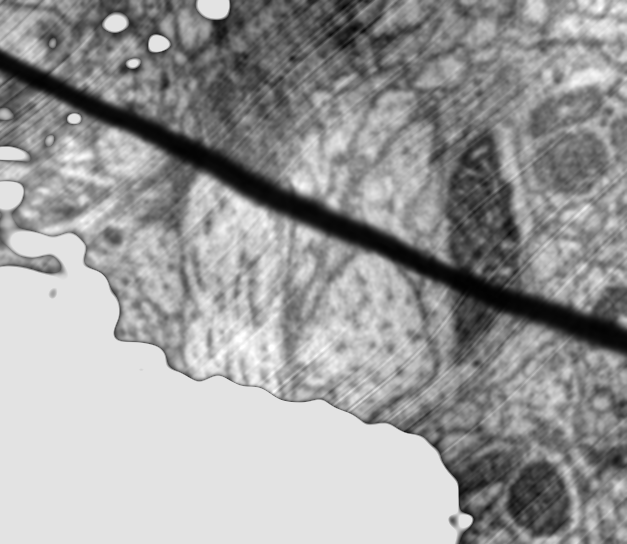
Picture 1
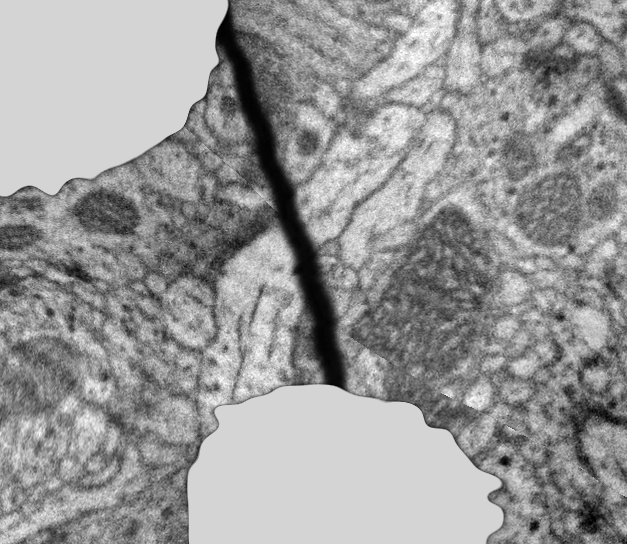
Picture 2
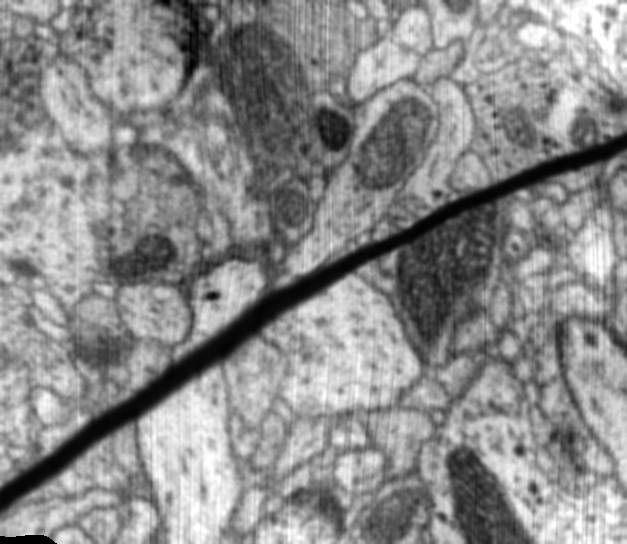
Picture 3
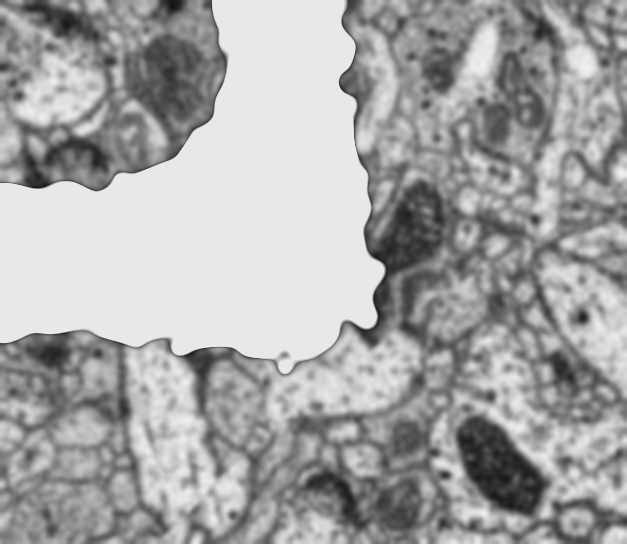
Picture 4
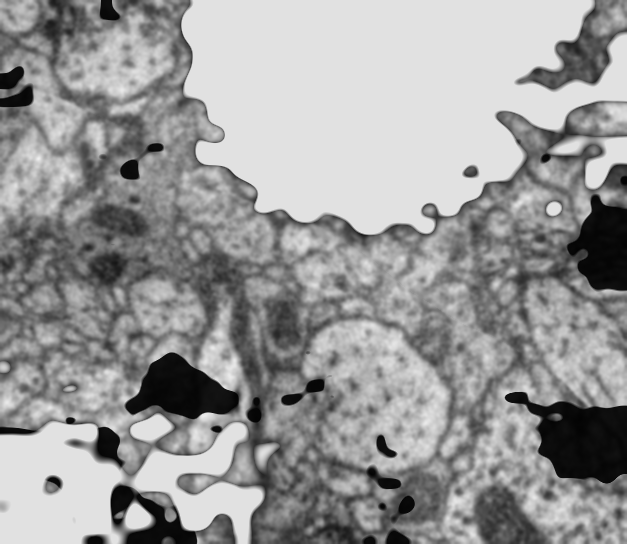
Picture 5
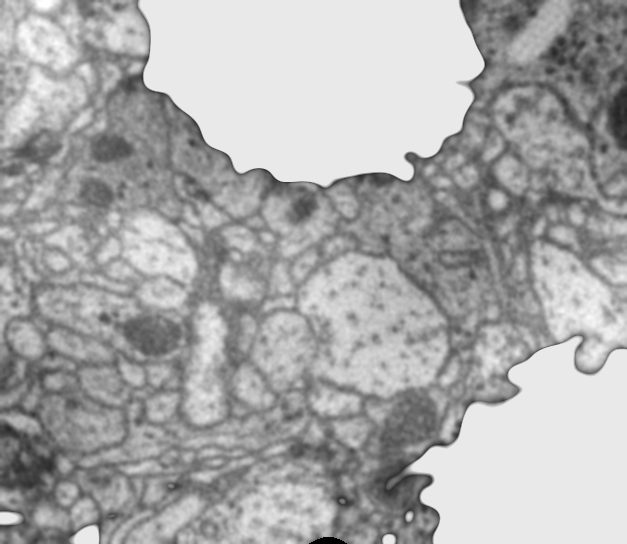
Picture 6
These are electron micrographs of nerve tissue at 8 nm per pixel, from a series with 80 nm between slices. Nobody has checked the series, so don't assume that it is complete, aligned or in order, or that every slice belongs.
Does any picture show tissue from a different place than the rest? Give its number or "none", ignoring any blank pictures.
none

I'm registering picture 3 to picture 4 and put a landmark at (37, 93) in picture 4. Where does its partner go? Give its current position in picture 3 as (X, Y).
(120, 60)

